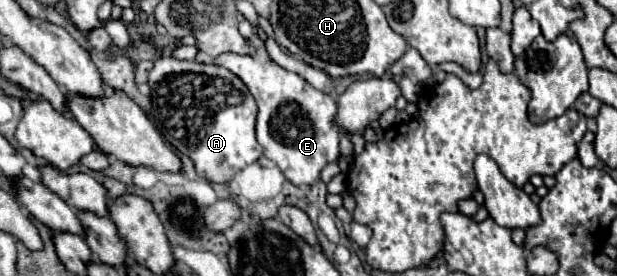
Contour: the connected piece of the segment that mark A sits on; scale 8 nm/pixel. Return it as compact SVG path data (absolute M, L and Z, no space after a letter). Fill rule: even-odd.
M161 56L155 60L153 70L149 72L149 86L151 86L151 102L153 102L153 122L157 130L165 136L165 140L173 148L177 148L181 154L193 160L195 172L199 176L211 182L227 182L243 166L257 162L257 158L263 154L263 148L255 140L255 116L257 116L255 100L247 90L247 86L227 68ZM217 100L243 100L243 102L225 104Z

